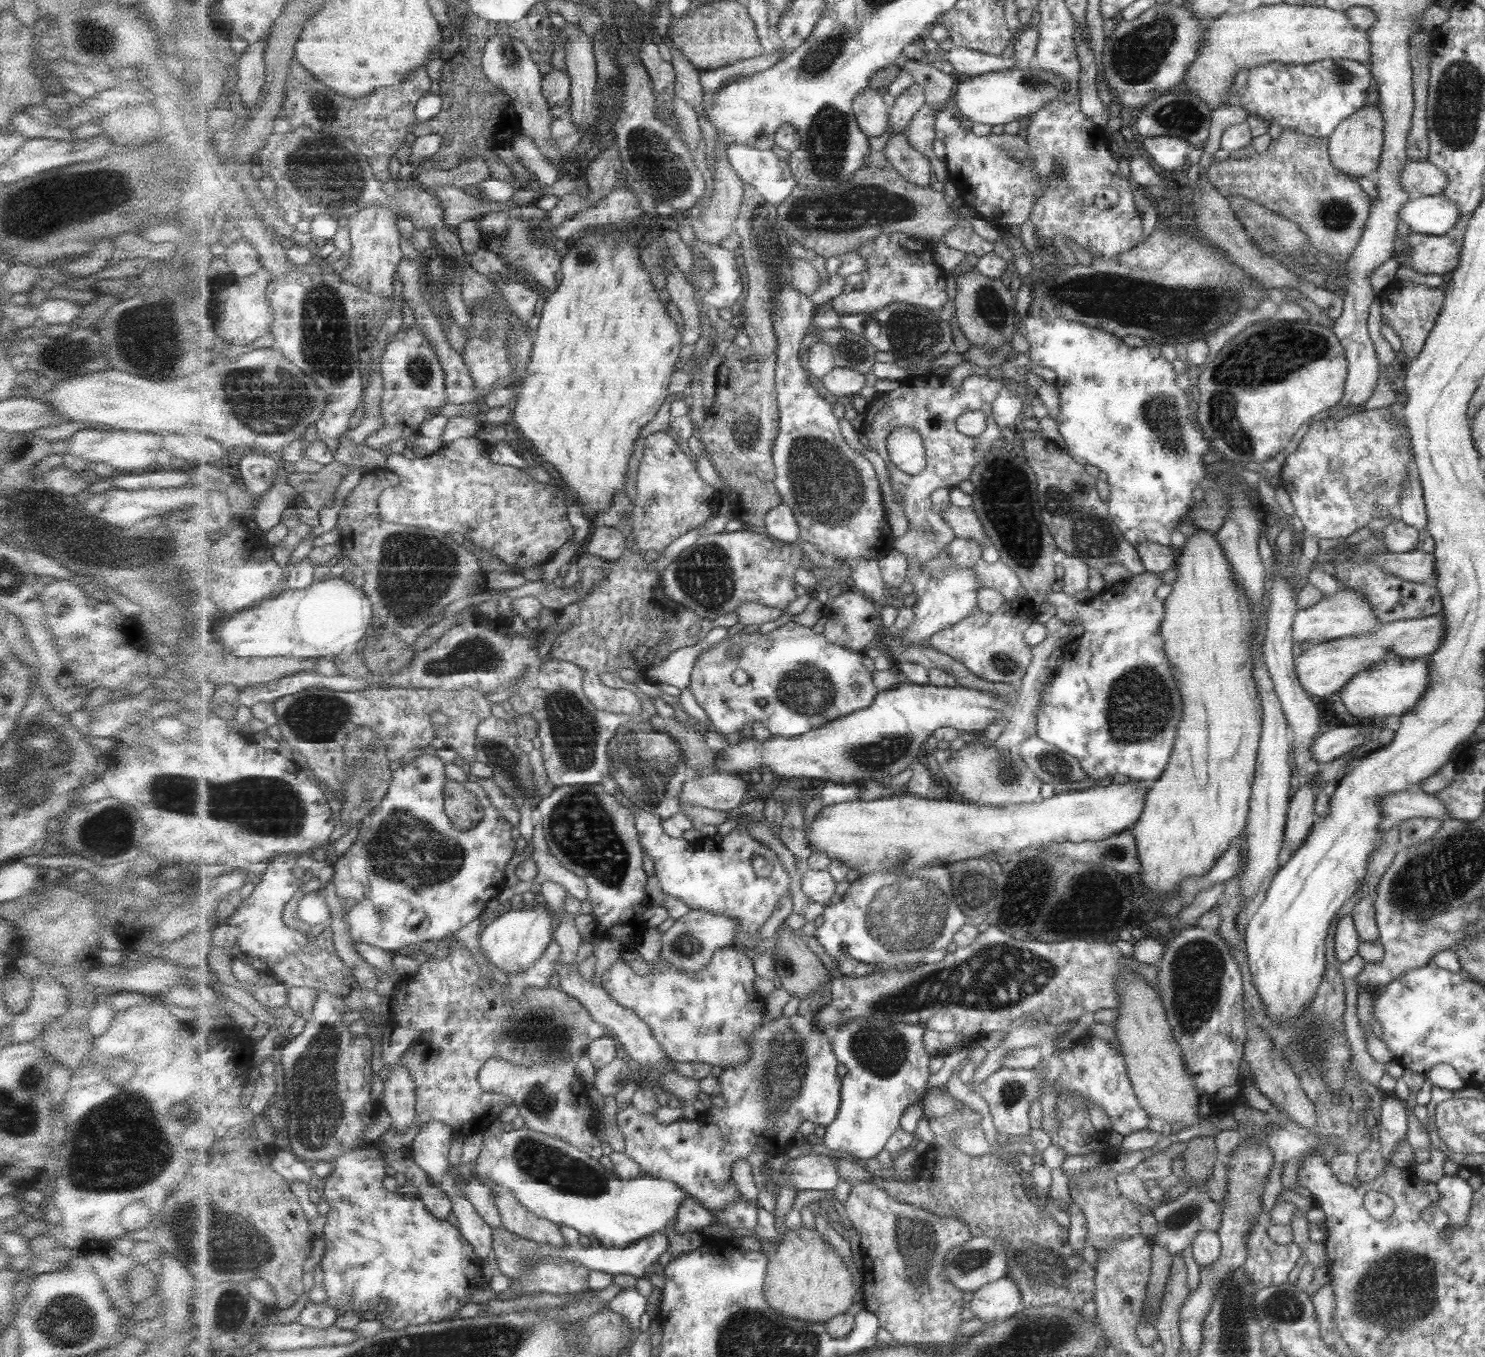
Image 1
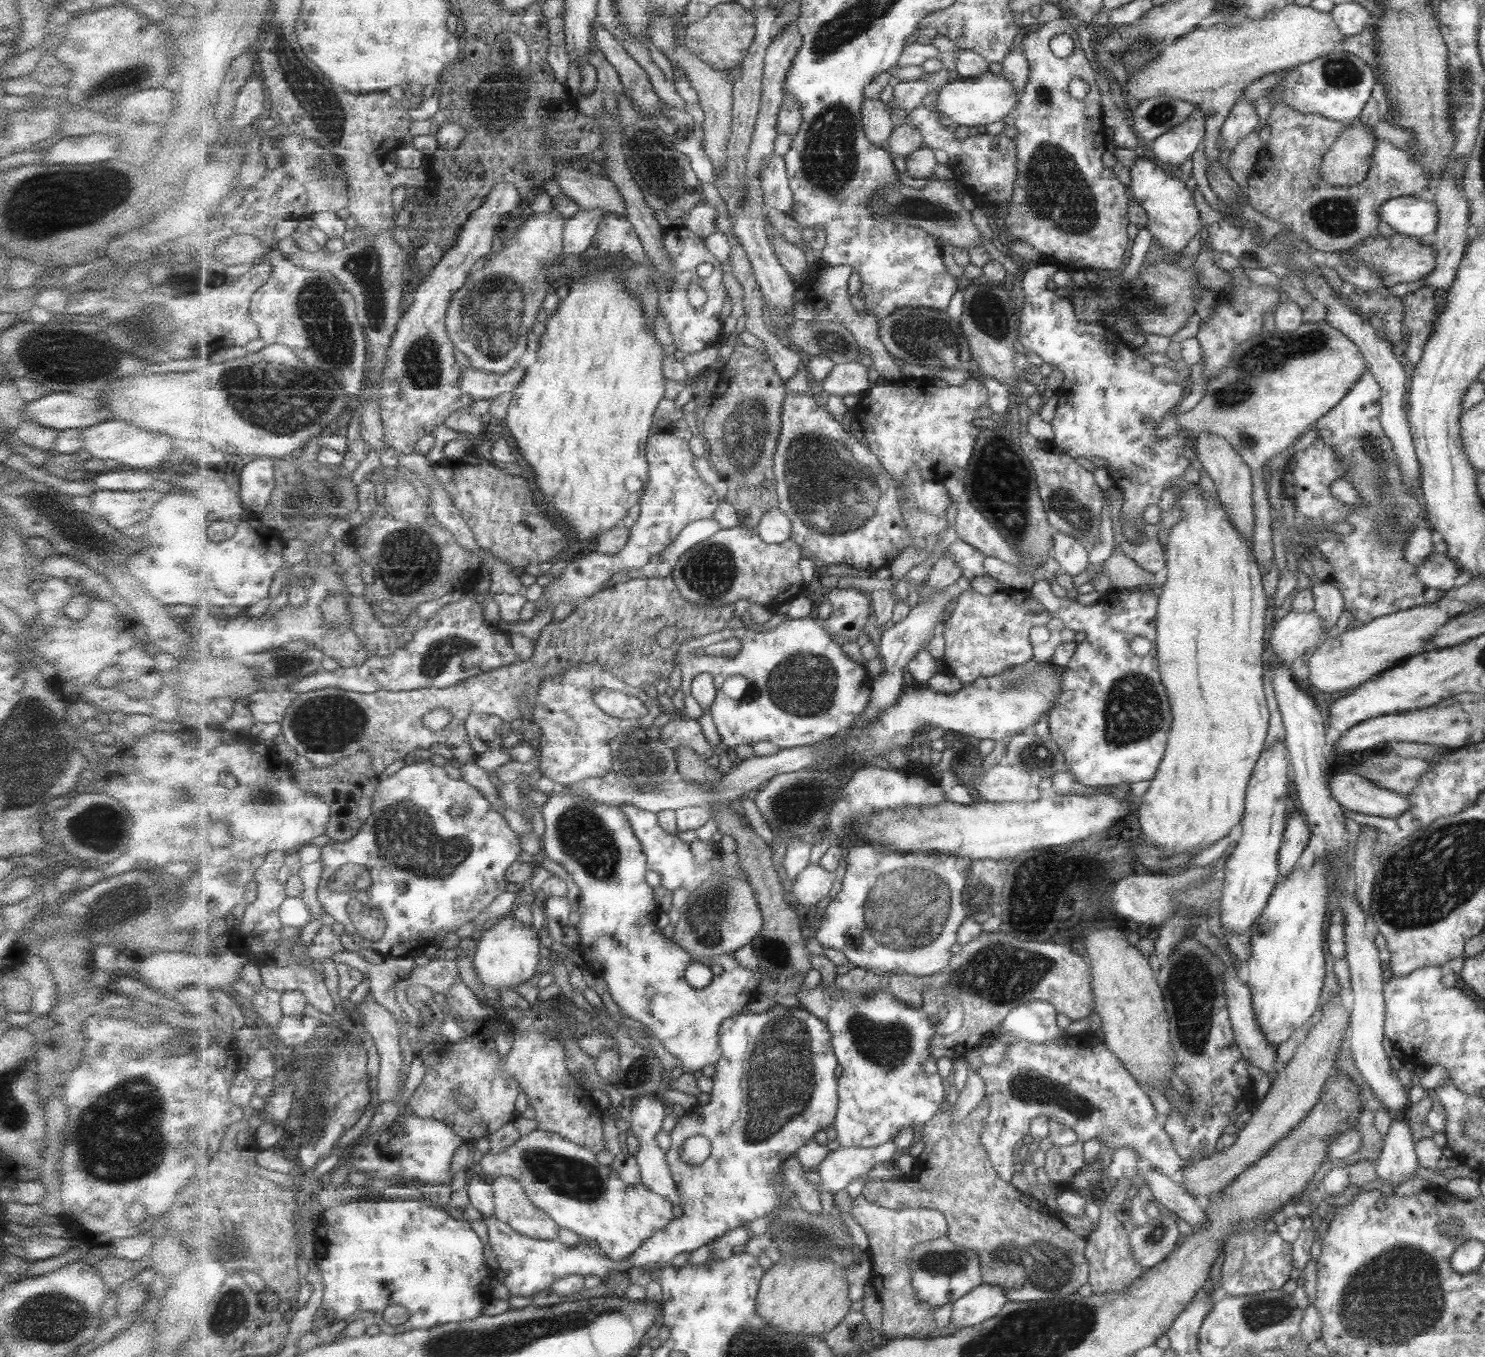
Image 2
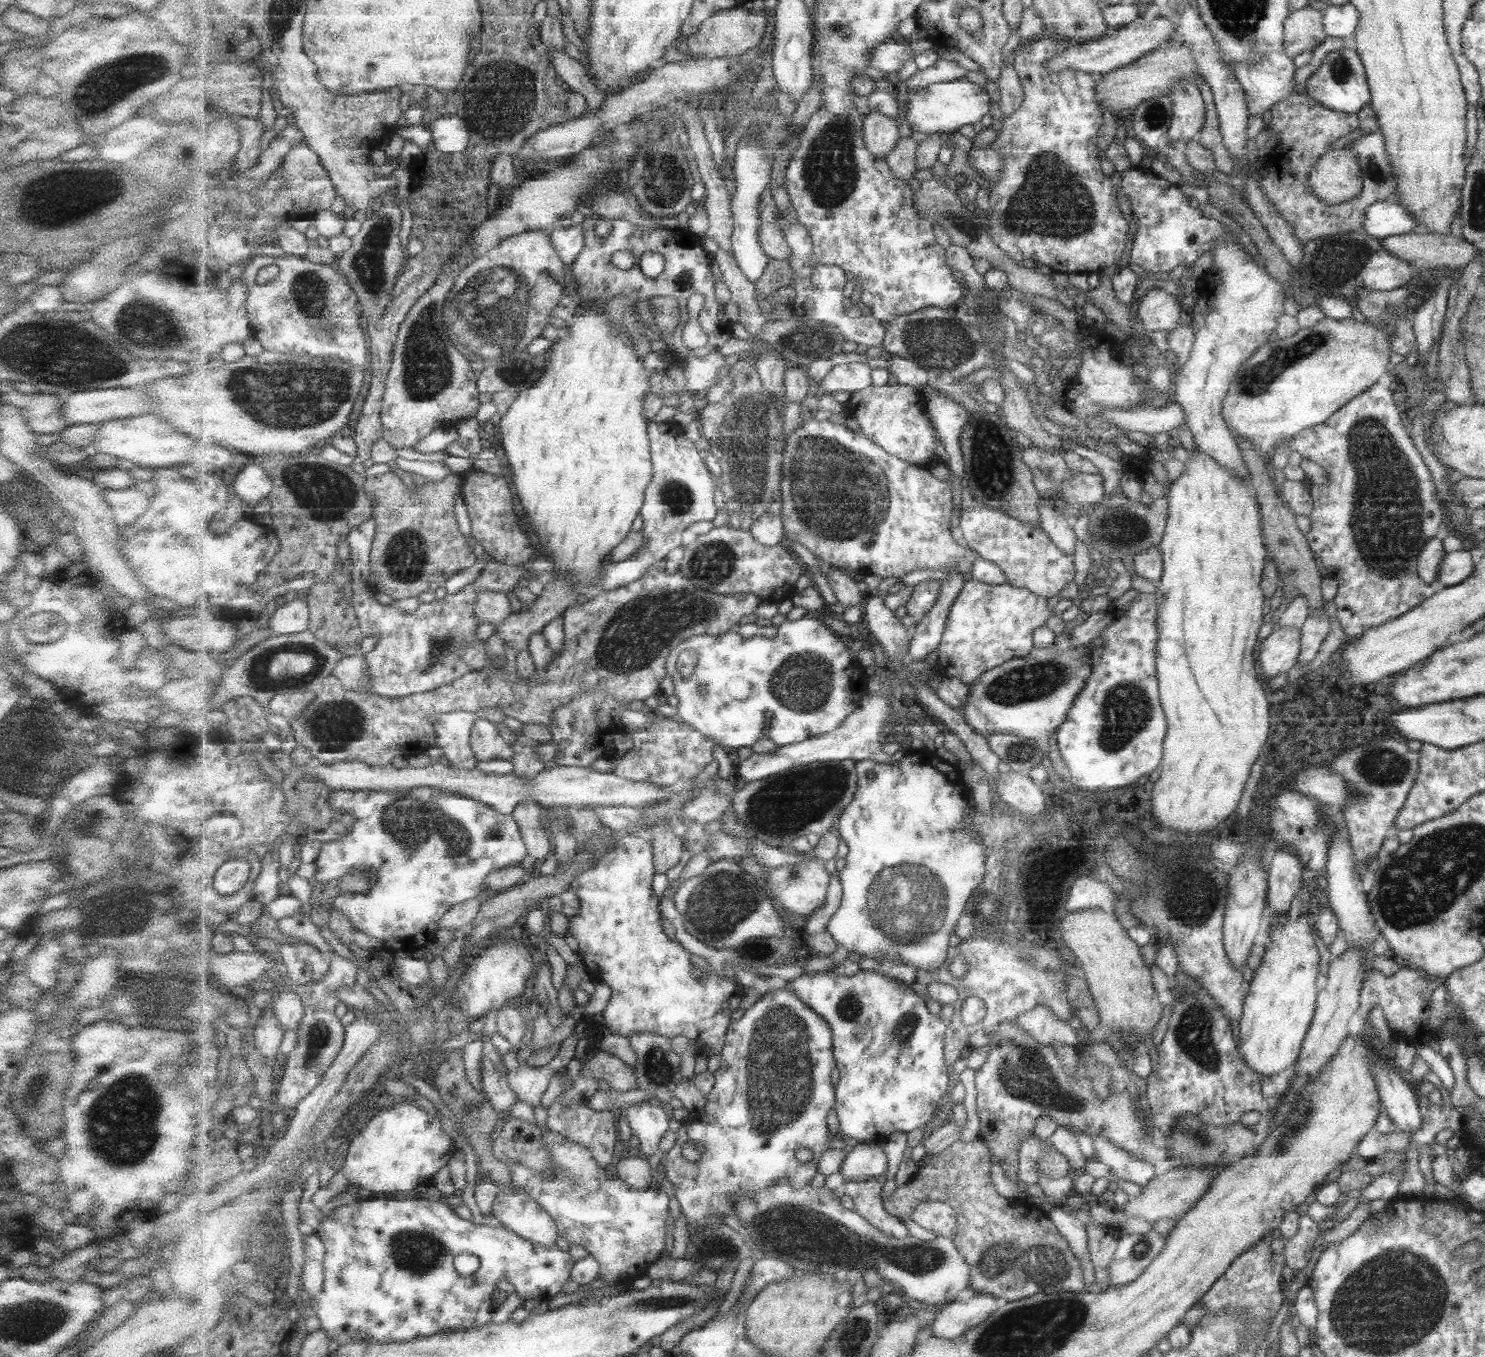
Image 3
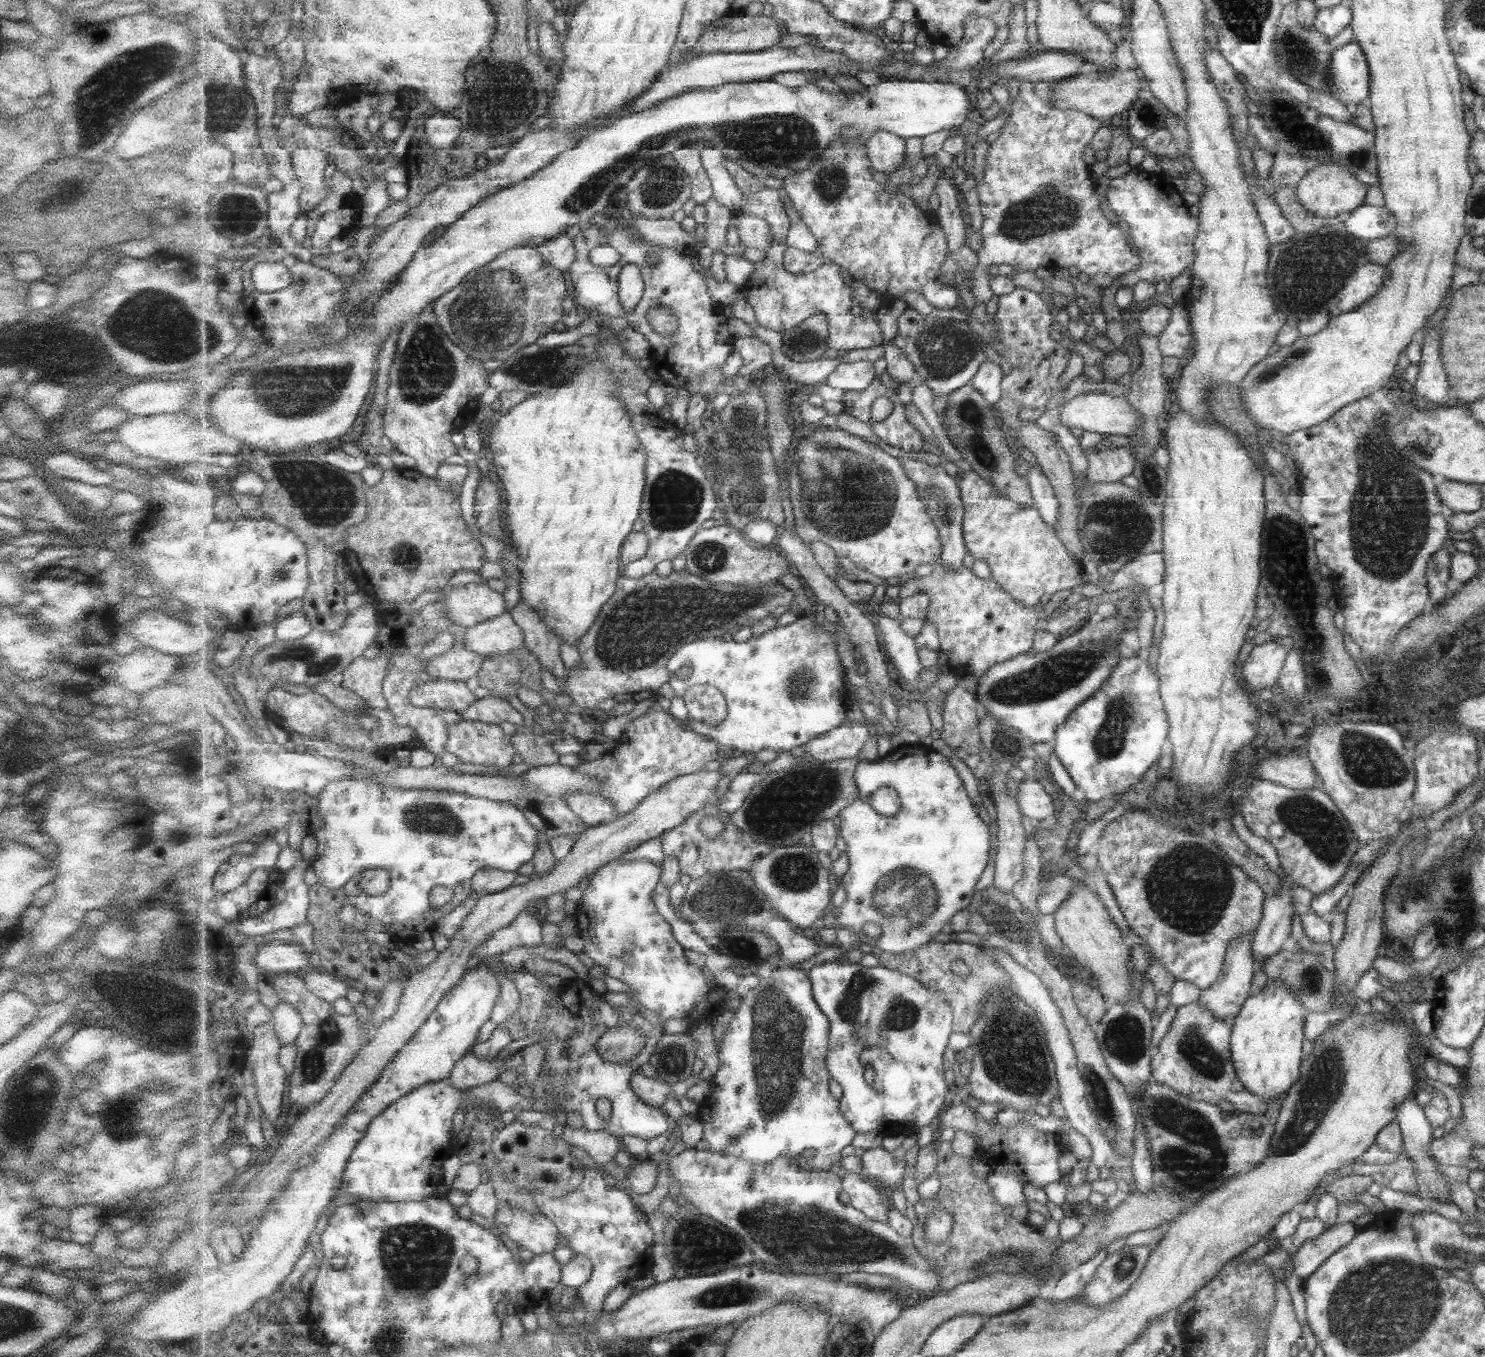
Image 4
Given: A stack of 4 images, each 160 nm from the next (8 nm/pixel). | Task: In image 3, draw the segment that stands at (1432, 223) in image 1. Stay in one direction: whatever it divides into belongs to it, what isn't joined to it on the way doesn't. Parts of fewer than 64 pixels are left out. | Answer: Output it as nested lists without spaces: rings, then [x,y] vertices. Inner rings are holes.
[[[1393,194],[1366,206],[1361,228],[1370,238],[1382,239],[1416,230],[1417,226]]]

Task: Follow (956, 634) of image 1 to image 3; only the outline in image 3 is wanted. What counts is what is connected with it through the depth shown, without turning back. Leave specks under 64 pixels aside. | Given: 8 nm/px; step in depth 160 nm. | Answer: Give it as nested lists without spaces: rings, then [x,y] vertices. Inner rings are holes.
[[[971,578],[951,606],[945,634],[937,650],[939,659],[935,672],[941,678],[957,677],[972,685],[988,670],[1033,652],[1033,632],[1046,626],[1053,616],[1053,609],[1047,606],[1047,598],[1043,596],[1008,582],[990,585]]]

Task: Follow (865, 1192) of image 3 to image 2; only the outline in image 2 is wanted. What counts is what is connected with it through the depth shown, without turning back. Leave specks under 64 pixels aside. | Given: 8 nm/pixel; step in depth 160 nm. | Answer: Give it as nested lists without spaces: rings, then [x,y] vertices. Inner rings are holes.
[[[862,1194],[853,1199],[851,1211],[854,1220],[868,1236],[867,1250],[871,1253],[874,1266],[869,1282],[883,1305],[882,1334],[888,1339],[929,1338],[929,1333],[937,1329],[931,1310],[940,1307],[929,1307],[929,1304],[922,1302],[917,1290],[914,1289],[913,1270],[910,1270],[913,1258],[910,1258],[910,1252],[920,1242],[934,1241],[948,1236],[950,1225],[946,1214],[927,1207],[893,1210],[871,1202]]]

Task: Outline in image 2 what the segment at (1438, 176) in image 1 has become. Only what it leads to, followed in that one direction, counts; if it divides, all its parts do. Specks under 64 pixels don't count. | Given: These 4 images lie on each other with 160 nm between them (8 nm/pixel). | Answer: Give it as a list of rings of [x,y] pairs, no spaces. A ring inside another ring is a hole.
[[[1275,103],[1269,107],[1269,117],[1266,125],[1269,126],[1270,139],[1263,144],[1258,152],[1258,159],[1251,166],[1247,177],[1247,204],[1269,218],[1273,222],[1279,222],[1294,232],[1297,238],[1303,242],[1302,246],[1308,246],[1315,251],[1341,252],[1349,250],[1354,244],[1360,243],[1365,238],[1373,236],[1376,226],[1379,224],[1376,210],[1378,206],[1389,199],[1417,196],[1419,191],[1427,189],[1428,175],[1424,170],[1415,165],[1407,151],[1399,150],[1390,142],[1376,140],[1371,154],[1371,164],[1365,178],[1359,184],[1349,187],[1329,186],[1319,176],[1319,167],[1323,154],[1329,150],[1331,143],[1346,127],[1342,122],[1335,122],[1318,114],[1300,113],[1293,110],[1287,103]]]

